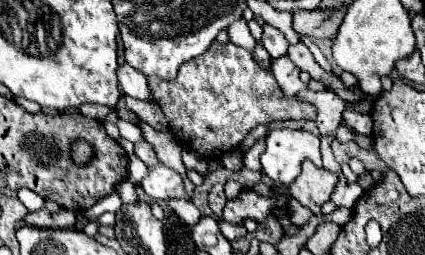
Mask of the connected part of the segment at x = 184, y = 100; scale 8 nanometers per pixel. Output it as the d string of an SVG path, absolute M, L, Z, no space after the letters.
M214 42L202 56L182 64L174 82L150 78L150 90L152 98L166 114L176 140L184 148L196 150L200 156L236 148L258 124L316 118L314 106L300 102L298 98L284 100L272 72L262 70L248 50L230 42L224 46Z

